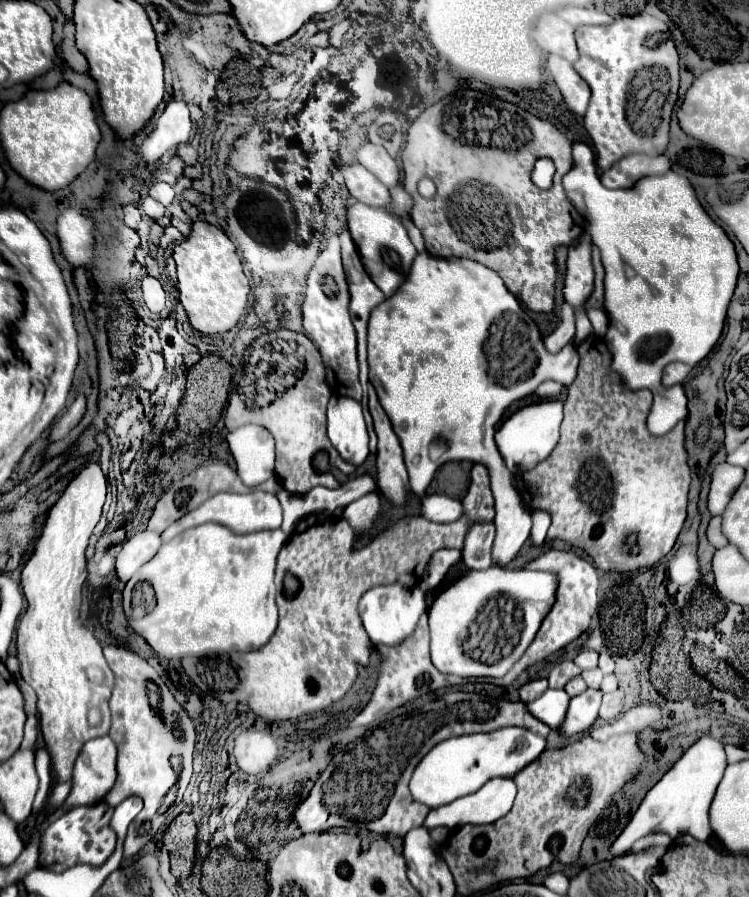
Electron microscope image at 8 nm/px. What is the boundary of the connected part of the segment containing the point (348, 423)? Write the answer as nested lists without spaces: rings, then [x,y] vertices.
[[[333,395],[327,407],[327,433],[339,455],[351,465],[361,465],[369,455],[363,411],[357,401]]]

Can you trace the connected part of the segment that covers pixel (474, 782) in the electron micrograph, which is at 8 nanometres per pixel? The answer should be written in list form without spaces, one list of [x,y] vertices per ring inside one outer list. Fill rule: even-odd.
[[[505,727],[491,733],[473,733],[451,737],[437,743],[417,765],[411,775],[411,797],[429,809],[447,805],[459,797],[465,797],[483,787],[493,777],[513,777],[531,761],[535,761],[545,749],[545,737],[537,737],[521,727]]]

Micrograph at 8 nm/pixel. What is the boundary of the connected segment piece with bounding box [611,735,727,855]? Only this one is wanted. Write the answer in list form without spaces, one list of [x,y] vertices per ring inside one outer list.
[[[705,735],[695,745],[691,745],[683,757],[647,791],[641,805],[633,813],[627,827],[619,833],[619,837],[611,845],[613,855],[623,855],[637,839],[649,833],[667,833],[671,839],[681,835],[691,835],[699,841],[707,841],[711,837],[709,829],[709,805],[713,801],[713,793],[723,777],[727,767],[723,743]]]

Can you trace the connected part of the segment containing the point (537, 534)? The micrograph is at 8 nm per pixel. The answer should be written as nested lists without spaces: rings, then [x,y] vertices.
[[[532,511],[532,528],[530,538],[533,545],[538,546],[545,542],[545,535],[551,523],[551,517],[545,511]]]

